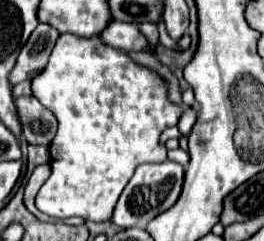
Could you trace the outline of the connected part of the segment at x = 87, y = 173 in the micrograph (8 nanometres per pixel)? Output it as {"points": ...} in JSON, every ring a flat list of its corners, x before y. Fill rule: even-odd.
{"points":[[59,35,47,67,31,81,31,91,59,121,57,135,49,145,51,177,39,189,35,205,39,211,63,219,81,217,85,221,109,221,117,199,141,163,159,163,167,159,167,147,159,137,167,127,177,125,183,111,181,105,167,101,165,83,149,69,133,63,127,53,103,45,97,37]]}

